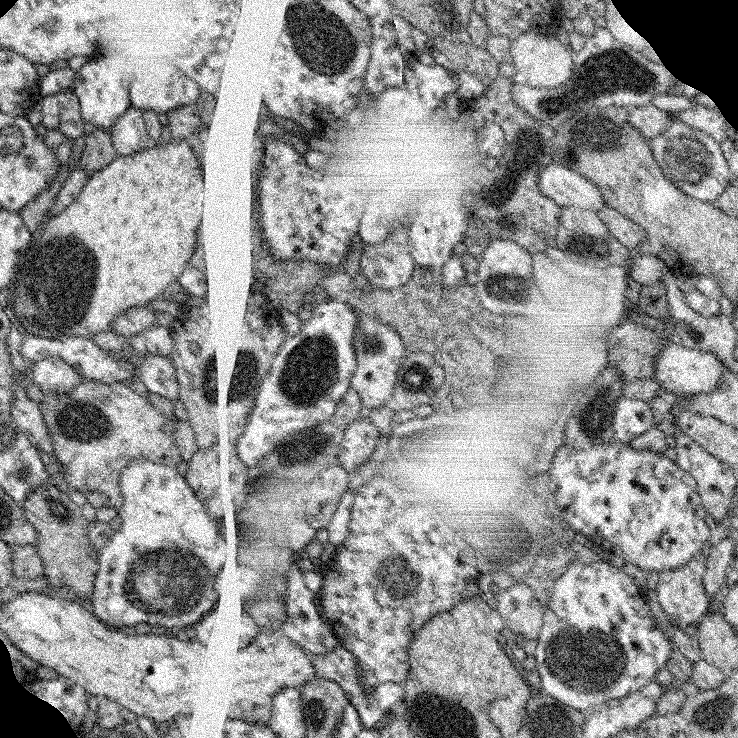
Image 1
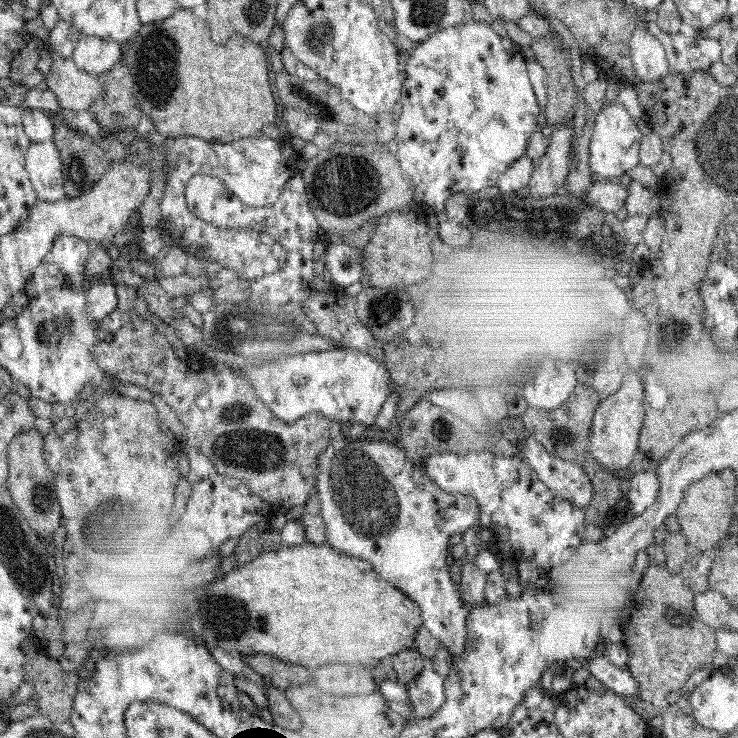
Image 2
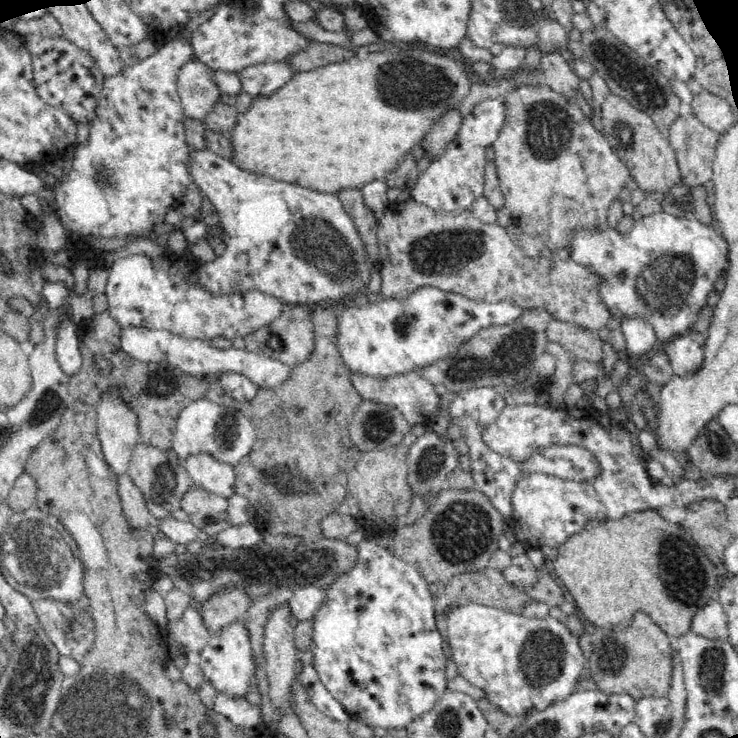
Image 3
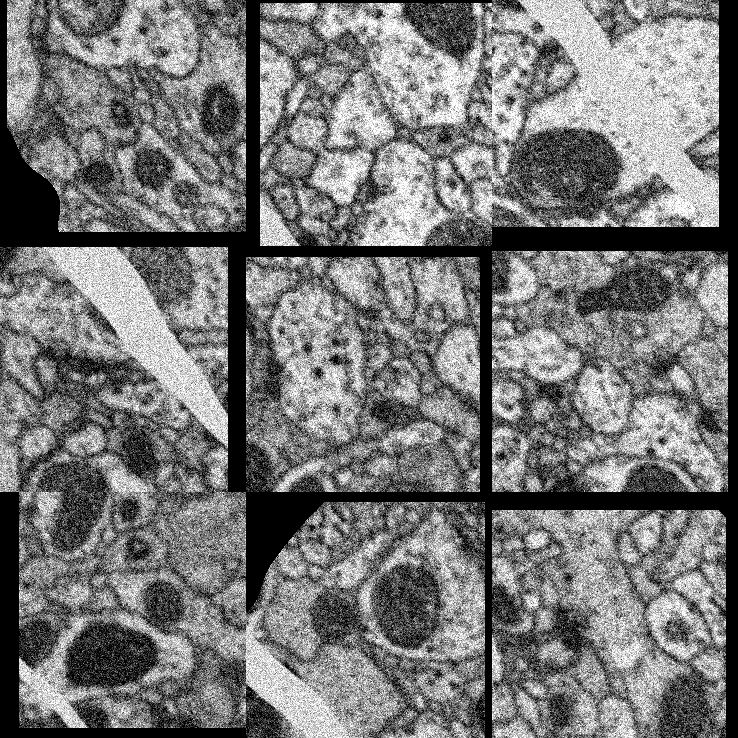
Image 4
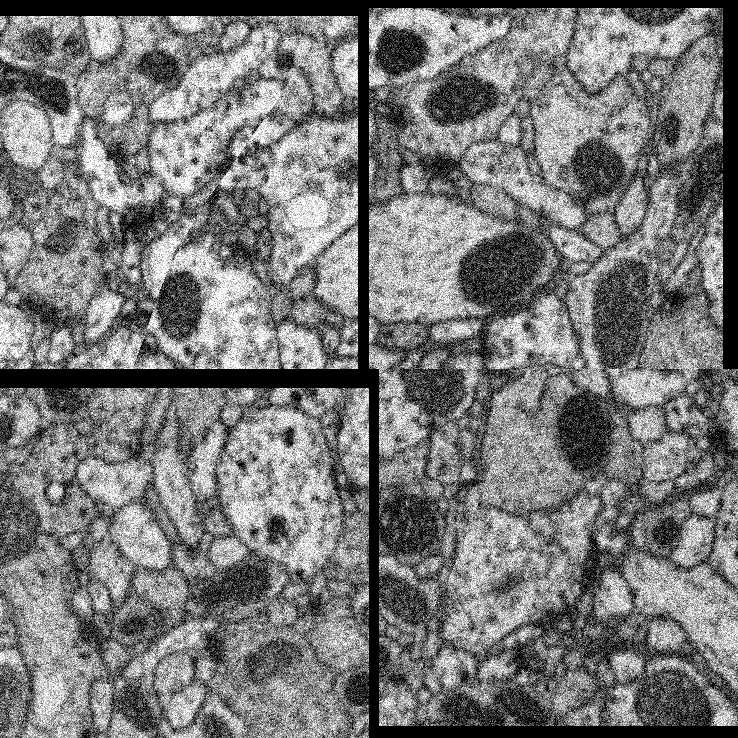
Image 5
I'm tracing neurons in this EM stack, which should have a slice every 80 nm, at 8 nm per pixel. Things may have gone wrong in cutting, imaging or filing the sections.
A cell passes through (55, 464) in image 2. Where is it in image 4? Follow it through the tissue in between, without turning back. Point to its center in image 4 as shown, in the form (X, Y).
(214, 104)

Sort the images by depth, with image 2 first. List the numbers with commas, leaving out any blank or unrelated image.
2, 3, 5, 1, 4

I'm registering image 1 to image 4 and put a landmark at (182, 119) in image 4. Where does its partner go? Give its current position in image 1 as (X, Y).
(77, 457)

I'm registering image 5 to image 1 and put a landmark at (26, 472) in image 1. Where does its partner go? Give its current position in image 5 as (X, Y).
(668, 163)

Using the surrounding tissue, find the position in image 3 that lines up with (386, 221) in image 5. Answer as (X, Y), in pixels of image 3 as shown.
(330, 170)

